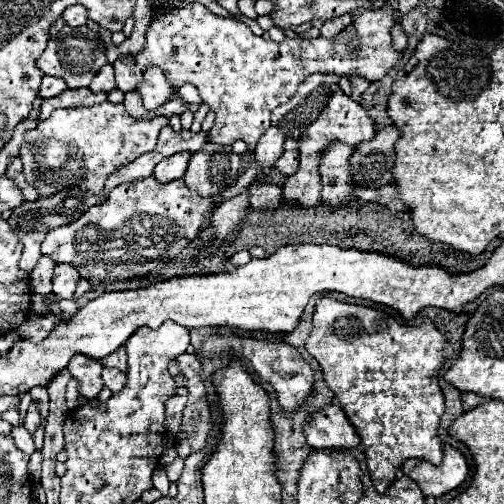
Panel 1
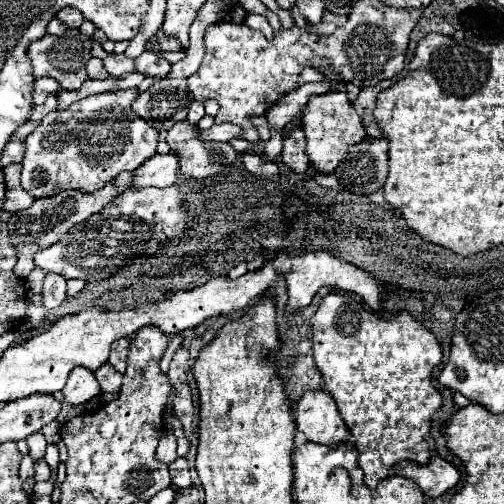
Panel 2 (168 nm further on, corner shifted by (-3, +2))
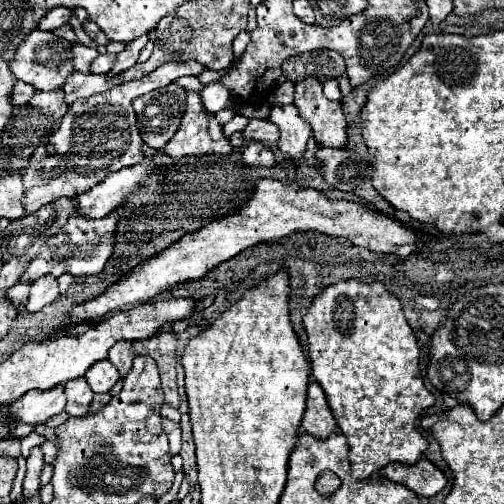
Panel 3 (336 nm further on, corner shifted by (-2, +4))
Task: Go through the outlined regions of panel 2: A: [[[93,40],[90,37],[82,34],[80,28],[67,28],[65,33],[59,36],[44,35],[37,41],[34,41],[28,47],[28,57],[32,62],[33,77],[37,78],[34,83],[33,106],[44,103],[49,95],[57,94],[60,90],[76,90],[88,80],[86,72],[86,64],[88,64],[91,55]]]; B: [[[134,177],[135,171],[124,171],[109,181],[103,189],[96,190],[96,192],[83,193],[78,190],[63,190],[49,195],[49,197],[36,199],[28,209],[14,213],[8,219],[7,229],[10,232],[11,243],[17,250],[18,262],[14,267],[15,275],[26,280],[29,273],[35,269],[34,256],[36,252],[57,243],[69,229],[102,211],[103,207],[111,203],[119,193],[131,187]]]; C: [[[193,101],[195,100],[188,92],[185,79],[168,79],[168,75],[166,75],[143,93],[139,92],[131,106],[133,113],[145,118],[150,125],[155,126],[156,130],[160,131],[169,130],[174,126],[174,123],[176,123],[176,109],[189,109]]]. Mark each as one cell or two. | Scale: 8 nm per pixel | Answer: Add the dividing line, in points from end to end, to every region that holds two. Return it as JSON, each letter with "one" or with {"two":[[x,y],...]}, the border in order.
{"A":{"two":[[37,78],[51,76],[61,89]]},"B":"one","C":"one"}

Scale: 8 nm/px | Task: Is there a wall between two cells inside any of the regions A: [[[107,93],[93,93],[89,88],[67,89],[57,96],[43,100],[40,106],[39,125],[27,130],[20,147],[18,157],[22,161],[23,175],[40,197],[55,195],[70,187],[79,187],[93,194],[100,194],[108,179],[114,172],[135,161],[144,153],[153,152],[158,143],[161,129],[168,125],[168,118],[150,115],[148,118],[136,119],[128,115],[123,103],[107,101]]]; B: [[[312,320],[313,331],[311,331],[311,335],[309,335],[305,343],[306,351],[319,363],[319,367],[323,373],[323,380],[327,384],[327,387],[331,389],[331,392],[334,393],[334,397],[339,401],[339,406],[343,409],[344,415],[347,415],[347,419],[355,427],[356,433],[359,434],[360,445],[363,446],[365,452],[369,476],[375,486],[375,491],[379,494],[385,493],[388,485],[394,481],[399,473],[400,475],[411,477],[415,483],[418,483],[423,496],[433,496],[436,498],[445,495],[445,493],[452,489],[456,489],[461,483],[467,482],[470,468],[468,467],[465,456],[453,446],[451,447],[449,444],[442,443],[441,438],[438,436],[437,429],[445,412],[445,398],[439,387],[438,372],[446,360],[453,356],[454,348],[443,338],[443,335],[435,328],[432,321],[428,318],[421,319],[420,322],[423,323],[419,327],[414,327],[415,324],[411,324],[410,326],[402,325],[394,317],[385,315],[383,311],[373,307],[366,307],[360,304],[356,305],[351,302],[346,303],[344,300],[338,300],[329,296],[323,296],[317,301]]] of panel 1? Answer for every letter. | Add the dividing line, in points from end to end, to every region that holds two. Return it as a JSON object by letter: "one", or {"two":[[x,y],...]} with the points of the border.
{"A":{"two":[[105,100],[88,106],[55,108],[39,122]]},"B":{"two":[[444,444],[442,458],[436,464],[420,458],[409,458],[400,465],[399,472]]}}

